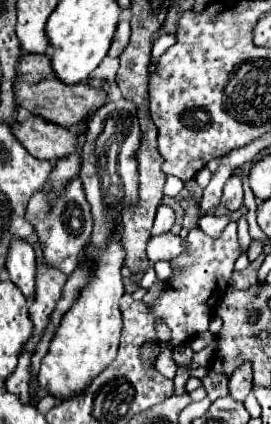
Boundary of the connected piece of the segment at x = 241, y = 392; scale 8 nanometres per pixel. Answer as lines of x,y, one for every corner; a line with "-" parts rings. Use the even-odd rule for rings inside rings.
243,362
243,366
239,366
239,370
235,370
235,374
231,374
229,378
229,394
237,400
243,402
247,398
247,394
253,388
253,370
251,370
251,362

